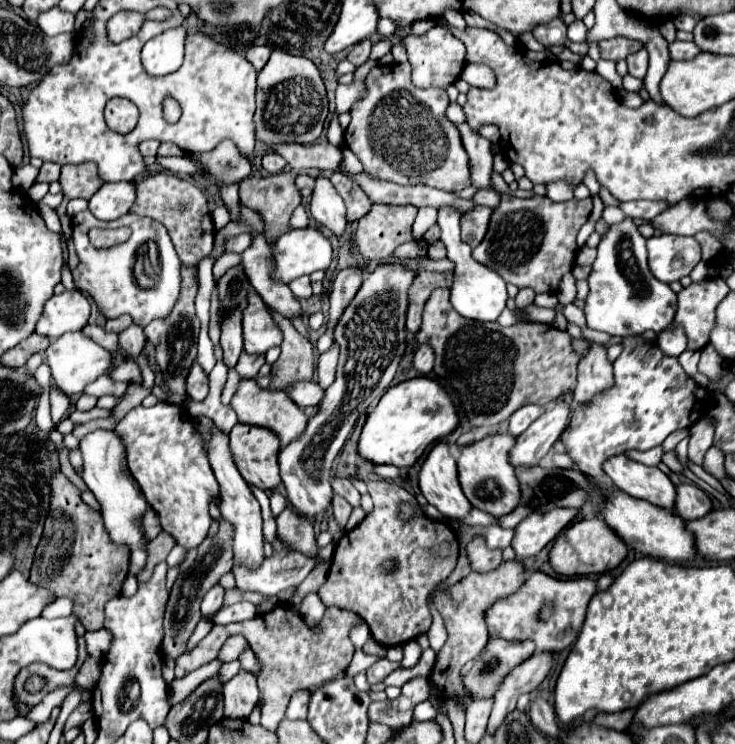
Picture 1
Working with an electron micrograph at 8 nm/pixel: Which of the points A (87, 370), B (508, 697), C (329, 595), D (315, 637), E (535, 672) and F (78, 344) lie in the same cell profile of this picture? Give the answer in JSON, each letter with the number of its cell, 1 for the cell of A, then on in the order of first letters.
{"A":1,"B":2,"C":3,"D":4,"E":2,"F":1}

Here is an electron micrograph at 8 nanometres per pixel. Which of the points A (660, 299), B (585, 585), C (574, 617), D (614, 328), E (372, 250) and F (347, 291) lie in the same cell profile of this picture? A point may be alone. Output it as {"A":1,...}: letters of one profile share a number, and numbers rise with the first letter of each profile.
{"A":1,"B":2,"C":2,"D":1,"E":3,"F":4}

